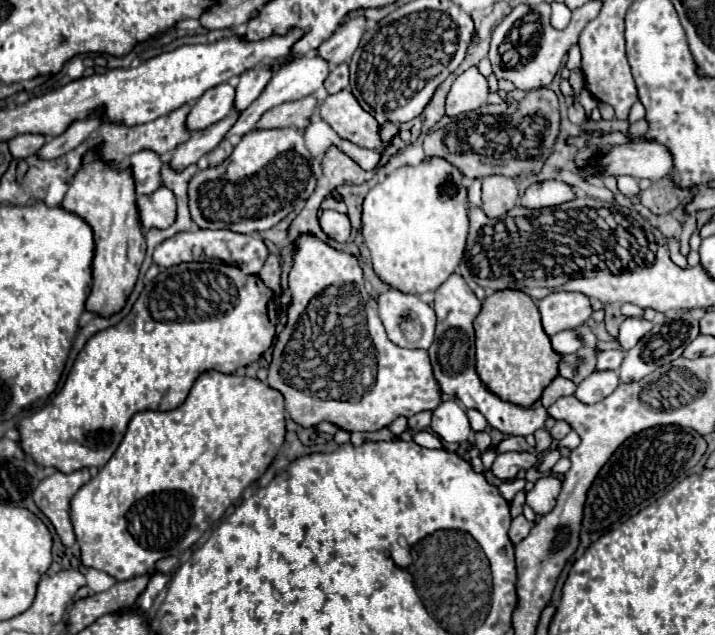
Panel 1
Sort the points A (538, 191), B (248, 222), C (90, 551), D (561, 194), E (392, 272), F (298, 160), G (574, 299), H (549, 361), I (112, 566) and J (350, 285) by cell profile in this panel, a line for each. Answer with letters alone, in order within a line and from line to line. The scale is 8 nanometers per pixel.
A D
B F
C I
E
G
H
J

